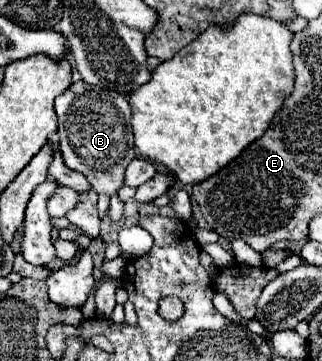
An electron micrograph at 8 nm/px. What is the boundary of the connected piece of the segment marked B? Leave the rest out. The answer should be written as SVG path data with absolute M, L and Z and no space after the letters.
M79 80L55 98L55 112L59 118L59 150L65 164L85 174L97 194L111 198L123 186L125 166L135 158L129 102L115 90Z

